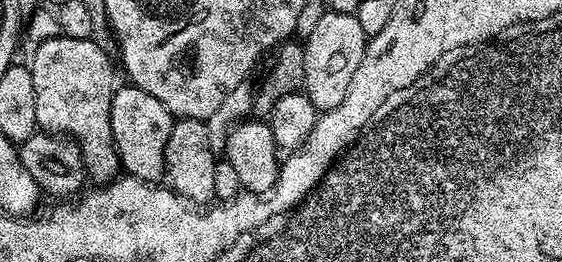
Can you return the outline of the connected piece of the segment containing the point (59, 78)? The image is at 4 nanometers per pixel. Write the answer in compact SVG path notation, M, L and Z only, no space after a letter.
M53 34L53 39L44 39L36 47L30 66L34 77L34 113L36 126L49 133L63 133L80 144L84 165L89 176L96 181L111 181L121 174L120 158L110 129L110 105L118 86L112 72L109 52L103 51L93 39L75 39L69 35Z

